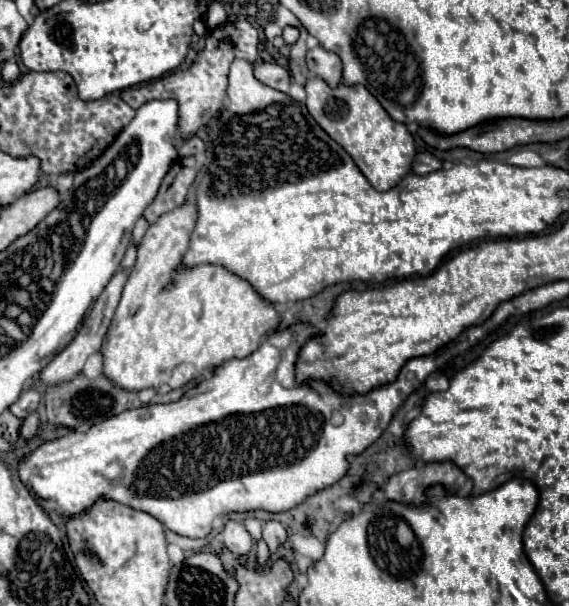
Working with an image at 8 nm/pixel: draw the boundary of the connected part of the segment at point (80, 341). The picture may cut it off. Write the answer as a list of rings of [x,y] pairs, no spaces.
[[[118,269],[118,271],[114,273],[114,277],[110,279],[110,283],[104,287],[102,295],[94,301],[92,311],[90,311],[88,317],[84,319],[84,323],[82,323],[82,327],[78,329],[78,335],[72,339],[72,343],[70,343],[68,347],[64,347],[64,349],[42,369],[40,379],[42,379],[46,385],[56,385],[56,383],[70,381],[72,377],[76,377],[76,375],[82,371],[82,367],[84,367],[88,355],[92,355],[92,353],[96,353],[96,351],[100,349],[102,339],[104,339],[104,335],[106,335],[108,327],[110,327],[114,309],[116,309],[116,305],[118,305],[118,301],[120,301],[120,293],[122,293],[122,289],[124,289],[124,285],[126,285],[128,275],[130,275],[128,269]]]

